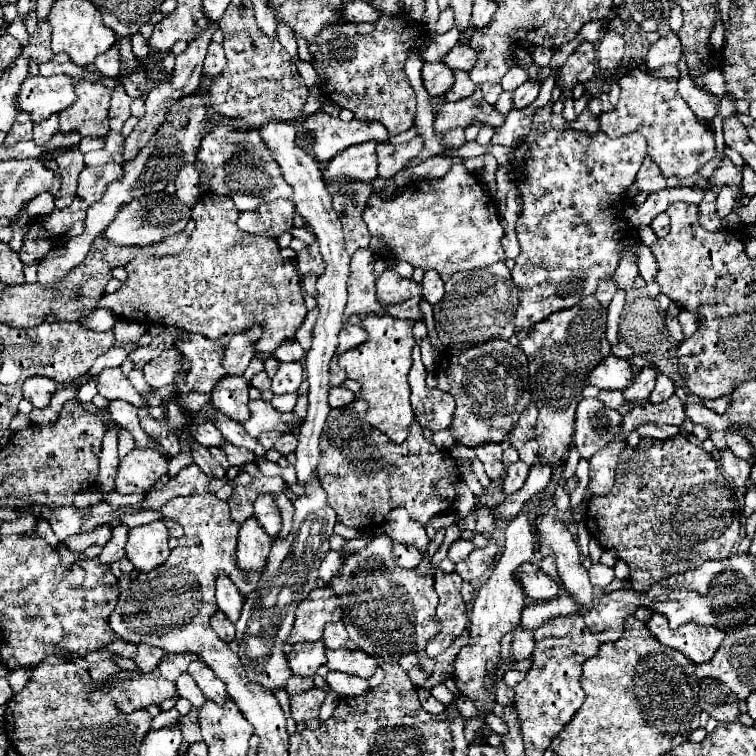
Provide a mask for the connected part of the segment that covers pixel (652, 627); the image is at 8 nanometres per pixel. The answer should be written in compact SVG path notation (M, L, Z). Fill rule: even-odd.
M659 613L651 615L647 627L661 645L669 645L681 651L695 663L709 663L725 639L725 631L717 627L681 625L679 629L669 629L665 617L661 617Z

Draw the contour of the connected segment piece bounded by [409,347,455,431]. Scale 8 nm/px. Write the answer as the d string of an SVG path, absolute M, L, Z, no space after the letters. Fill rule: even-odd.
M419 347L413 349L413 365L409 371L409 387L411 387L411 407L415 411L415 419L431 431L441 431L451 425L455 399L441 391L425 385L425 365L421 361Z

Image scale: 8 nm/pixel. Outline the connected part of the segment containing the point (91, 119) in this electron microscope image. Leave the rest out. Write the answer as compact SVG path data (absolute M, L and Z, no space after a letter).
M73 77L77 101L59 113L61 133L81 133L81 137L105 137L109 133L111 91L99 79Z

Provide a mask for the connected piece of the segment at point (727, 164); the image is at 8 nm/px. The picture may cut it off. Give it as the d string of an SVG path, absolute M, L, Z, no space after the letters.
M723 157L721 163L719 163L719 167L717 167L717 171L707 181L709 181L709 189L713 193L719 193L725 185L731 187L733 199L739 201L743 197L741 195L741 179L743 179L741 169L737 169L729 157Z

